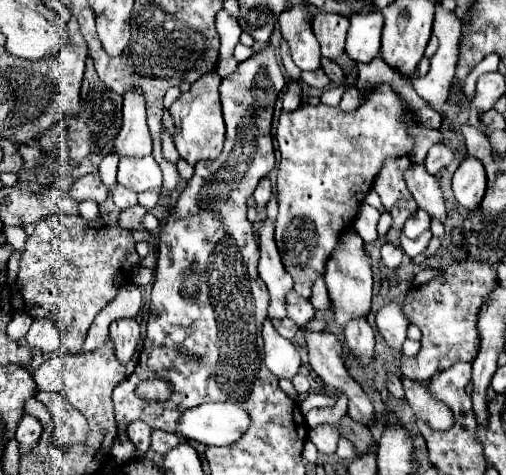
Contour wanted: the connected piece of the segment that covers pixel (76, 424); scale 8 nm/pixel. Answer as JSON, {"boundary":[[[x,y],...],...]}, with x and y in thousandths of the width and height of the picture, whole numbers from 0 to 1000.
{"boundary":[[[77,825],[73,842],[85,846],[105,876],[105,935],[117,939],[117,947],[172,931],[172,884],[121,829]]]}

